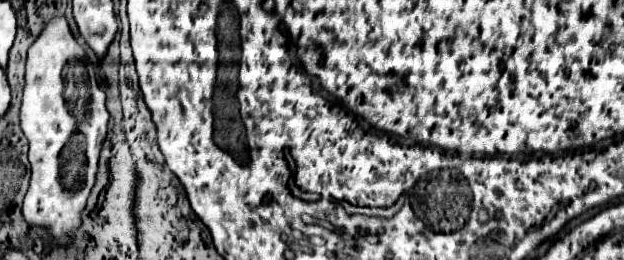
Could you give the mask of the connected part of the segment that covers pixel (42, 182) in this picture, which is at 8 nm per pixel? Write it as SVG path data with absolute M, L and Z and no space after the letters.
M64 16L52 18L34 44L28 48L28 116L20 116L20 128L28 138L30 150L30 188L24 198L22 214L30 224L48 228L60 244L70 240L70 232L80 226L80 214L86 206L90 190L96 180L98 156L106 138L108 110L104 106L106 94L100 90L94 66L88 62L84 48L76 42Z

